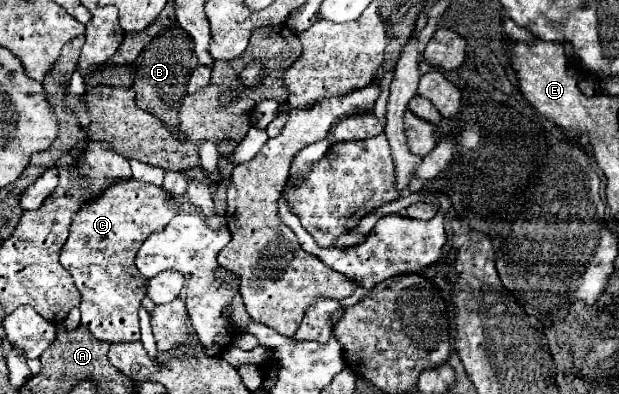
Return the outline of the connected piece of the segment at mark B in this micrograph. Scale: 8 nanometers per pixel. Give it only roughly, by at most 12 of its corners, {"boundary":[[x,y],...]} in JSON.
{"boundary":[[178,24],[134,64],[136,106],[180,136],[198,60]]}

